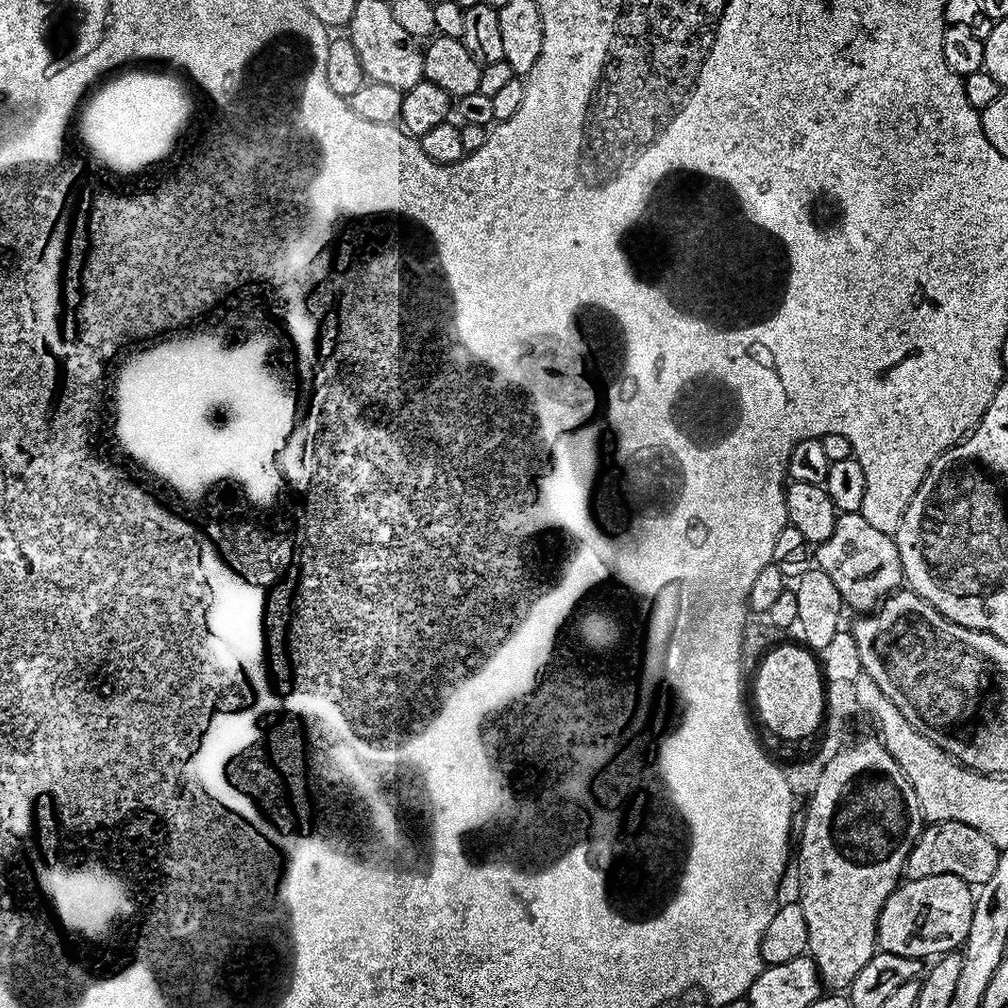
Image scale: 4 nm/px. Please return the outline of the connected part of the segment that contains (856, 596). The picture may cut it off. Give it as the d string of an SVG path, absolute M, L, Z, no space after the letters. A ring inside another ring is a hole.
M842 512L837 515L836 529L827 540L815 545L815 567L830 574L830 582L838 586L838 594L845 605L867 614L879 605L885 596L897 591L905 583L902 562L895 539L889 533L870 526L859 512Z

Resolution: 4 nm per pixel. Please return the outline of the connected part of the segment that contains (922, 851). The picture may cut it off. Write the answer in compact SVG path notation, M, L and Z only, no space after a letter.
M937 820L929 823L916 839L904 863L904 876L909 880L917 880L936 874L954 874L970 886L979 886L990 882L998 867L999 857L1000 849L994 846L994 842L990 842L990 838L986 838L986 834L982 834L982 830L966 826L966 822Z

